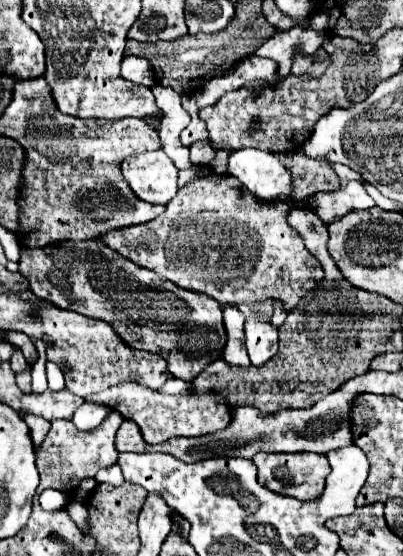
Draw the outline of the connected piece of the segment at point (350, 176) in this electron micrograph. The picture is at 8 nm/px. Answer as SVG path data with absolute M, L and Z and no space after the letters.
M324 159L326 163L328 163L337 173L338 177L341 179L343 183L347 183L352 180L360 181L363 180L361 174L355 172L350 167L340 164L340 163L333 163L327 159Z

